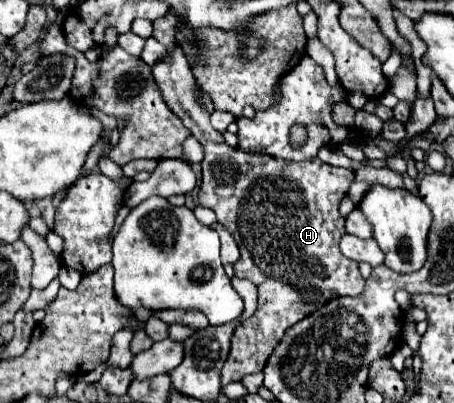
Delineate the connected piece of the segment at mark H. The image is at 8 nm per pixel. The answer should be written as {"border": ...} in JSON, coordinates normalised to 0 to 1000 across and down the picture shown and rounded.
{"border":[[[394,112],[368,122],[363,146],[337,161],[337,191],[381,270],[447,360],[452,395],[438,509],[478,529],[478,548],[513,583],[531,643],[513,658],[526,692],[548,692],[570,717],[570,752],[557,787],[540,792],[509,841],[509,876],[487,921],[491,955],[526,945],[535,931],[579,921],[593,881],[623,826],[681,777],[698,772],[729,737],[791,732],[804,692],[786,653],[751,633],[747,593],[760,583],[747,499],[769,474],[782,429],[733,414],[703,390],[676,400],[601,395],[504,365],[491,335],[460,305],[460,280],[434,246],[421,161]]]}

